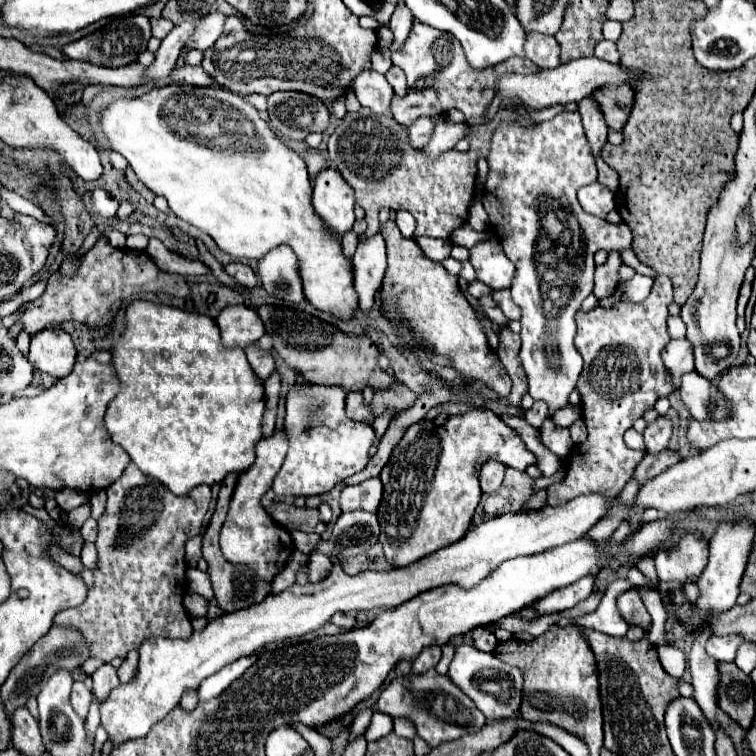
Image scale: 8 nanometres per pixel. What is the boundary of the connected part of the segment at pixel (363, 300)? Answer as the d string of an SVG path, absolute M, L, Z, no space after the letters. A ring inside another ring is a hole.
M376 234L374 238L360 242L352 262L354 262L354 290L358 294L360 308L370 310L374 306L374 298L382 286L388 268L384 238Z

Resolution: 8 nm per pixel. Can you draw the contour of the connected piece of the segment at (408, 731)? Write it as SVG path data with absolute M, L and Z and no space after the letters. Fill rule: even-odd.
M396 718L396 720L394 720L394 734L399 737L409 738L416 735L416 730L414 730L414 726L412 726L410 720L400 720L400 718Z

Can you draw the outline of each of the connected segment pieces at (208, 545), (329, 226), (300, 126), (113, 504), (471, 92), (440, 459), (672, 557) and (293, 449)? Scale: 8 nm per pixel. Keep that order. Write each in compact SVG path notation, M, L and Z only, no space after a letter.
M232 472L224 478L222 482L222 488L220 488L220 494L218 494L218 504L216 504L216 512L210 520L210 526L204 534L204 542L202 542L202 554L204 554L204 560L208 562L208 574L210 574L210 582L212 582L212 590L214 590L214 598L216 598L216 604L218 608L222 610L222 614L228 614L228 612L234 612L234 610L240 610L240 608L248 608L252 604L258 604L262 602L268 594L270 594L270 582L268 580L260 580L254 572L246 570L246 566L234 566L234 564L228 564L222 554L220 554L220 546L218 546L218 534L220 534L220 528L222 528L222 522L226 518L226 512L228 512L228 504L230 504L230 498L232 498L232 492L236 488L236 480L238 480L240 472Z
M328 168L316 176L312 206L326 230L340 238L354 226L354 190L336 168Z
M302 92L270 94L268 114L274 130L290 140L304 140L310 132L324 132L330 118L324 102Z
M130 464L122 478L114 482L108 490L108 502L102 518L98 520L98 562L94 572L94 586L88 588L88 598L82 606L62 610L56 614L54 624L70 626L78 630L88 642L90 658L100 658L102 662L112 662L114 658L126 658L130 650L138 650L146 638L188 638L192 634L190 616L184 610L182 598L186 588L186 562L184 562L184 542L196 536L202 528L204 514L210 504L210 488L206 484L196 486L186 496L172 494L166 486Z
M414 22L408 42L400 54L392 54L392 62L400 66L408 78L408 96L394 96L392 100L392 114L398 124L410 126L416 118L442 116L452 108L464 112L468 124L482 124L482 116L494 96L494 80L500 72L498 68L472 70L460 42L456 42L452 34Z
M472 408L458 416L448 416L444 424L436 426L434 420L422 420L412 424L400 444L392 450L388 464L380 472L380 480L384 484L384 496L378 508L380 520L380 542L384 546L386 560L394 566L408 566L440 548L446 548L460 540L474 516L474 510L480 502L480 486L478 486L478 472L480 466L488 460L498 460L506 466L516 470L526 470L530 464L536 462L536 456L524 446L522 438L514 434L510 426L506 426L500 416L490 410Z
M690 534L690 542L680 542L674 550L654 554L660 582L696 582L708 562L708 544Z
M296 384L286 396L286 420L284 420L284 434L288 438L288 452L284 464L274 478L272 490L276 496L290 498L290 496L318 496L330 492L336 484L344 478L360 472L368 464L368 450L374 444L374 428L370 424L354 422L344 414L344 398L346 390L342 386L322 386L322 384Z

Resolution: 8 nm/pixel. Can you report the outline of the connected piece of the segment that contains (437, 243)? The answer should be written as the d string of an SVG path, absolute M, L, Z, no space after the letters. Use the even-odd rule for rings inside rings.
M420 236L416 238L418 246L422 248L422 252L434 260L434 262L442 262L444 258L450 256L450 250L452 250L452 244L448 240L438 240L438 238L428 238L428 236Z

